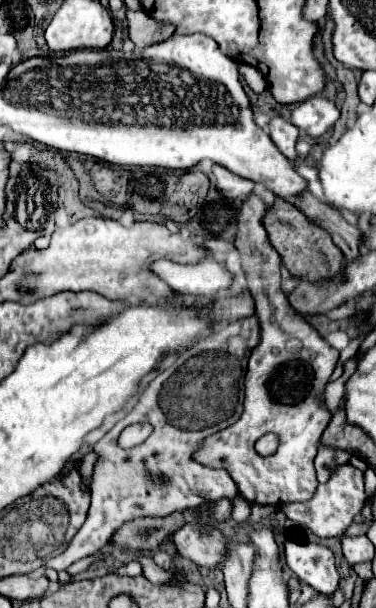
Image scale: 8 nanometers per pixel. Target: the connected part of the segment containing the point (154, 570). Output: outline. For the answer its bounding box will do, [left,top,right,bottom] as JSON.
[137,557,177,585]

